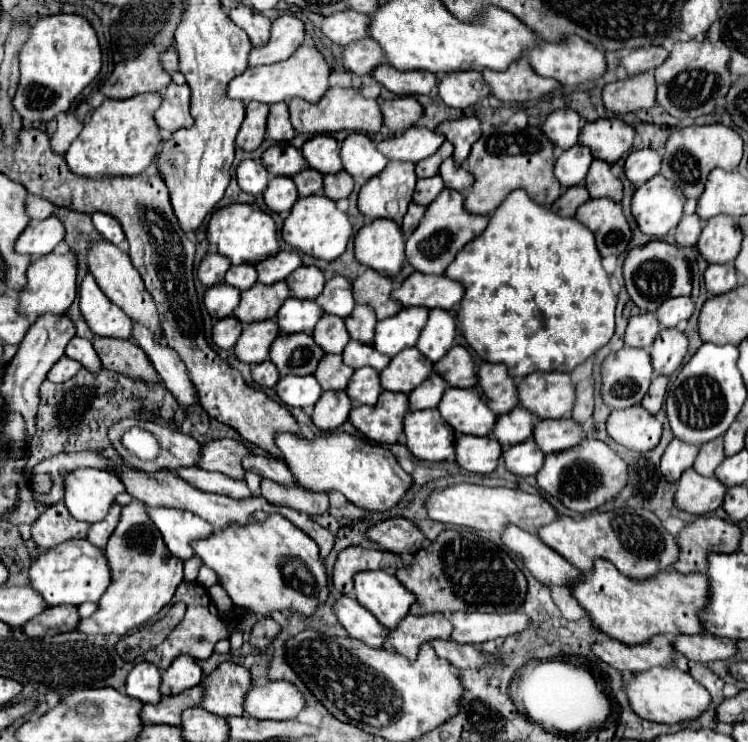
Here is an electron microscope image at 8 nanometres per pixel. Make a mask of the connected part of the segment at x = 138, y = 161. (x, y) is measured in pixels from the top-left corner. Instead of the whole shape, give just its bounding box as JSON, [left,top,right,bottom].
[65,92,161,176]

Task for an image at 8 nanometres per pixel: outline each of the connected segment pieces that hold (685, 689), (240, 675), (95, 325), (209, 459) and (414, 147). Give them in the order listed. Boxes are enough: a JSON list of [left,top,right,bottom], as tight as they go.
[[625,668,711,724],[201,662,251,716],[81,274,131,340],[199,438,251,480],[379,126,445,162]]

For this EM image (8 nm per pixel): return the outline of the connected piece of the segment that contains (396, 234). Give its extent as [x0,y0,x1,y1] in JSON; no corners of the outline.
[353,220,405,278]

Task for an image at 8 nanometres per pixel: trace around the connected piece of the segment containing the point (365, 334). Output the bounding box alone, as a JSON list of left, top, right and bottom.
[345,306,377,344]

